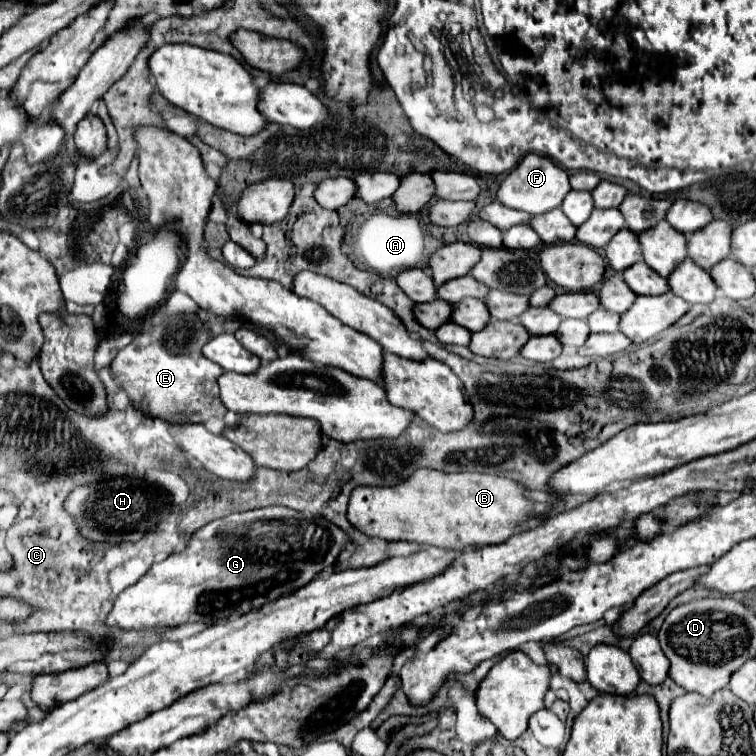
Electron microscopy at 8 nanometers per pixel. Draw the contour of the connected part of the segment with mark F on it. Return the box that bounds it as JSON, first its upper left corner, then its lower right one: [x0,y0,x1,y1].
[497,154,571,216]

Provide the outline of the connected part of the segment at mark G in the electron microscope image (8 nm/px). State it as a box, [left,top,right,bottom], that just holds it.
[111,506,347,630]

